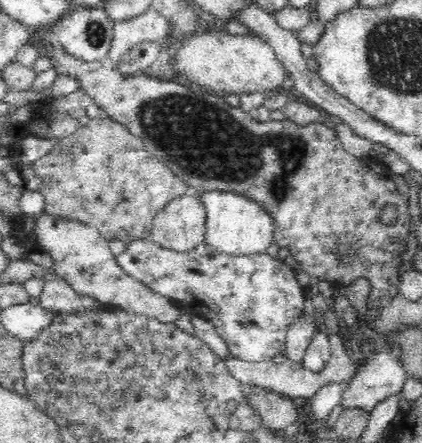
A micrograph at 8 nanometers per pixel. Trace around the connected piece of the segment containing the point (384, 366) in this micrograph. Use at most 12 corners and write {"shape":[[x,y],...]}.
{"shape":[[388,342],[344,385],[341,409],[370,412],[401,393],[406,373]]}

